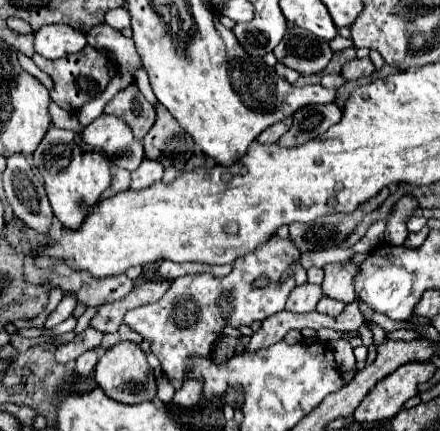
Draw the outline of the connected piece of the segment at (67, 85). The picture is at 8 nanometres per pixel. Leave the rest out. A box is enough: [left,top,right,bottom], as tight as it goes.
[32,45,116,113]

